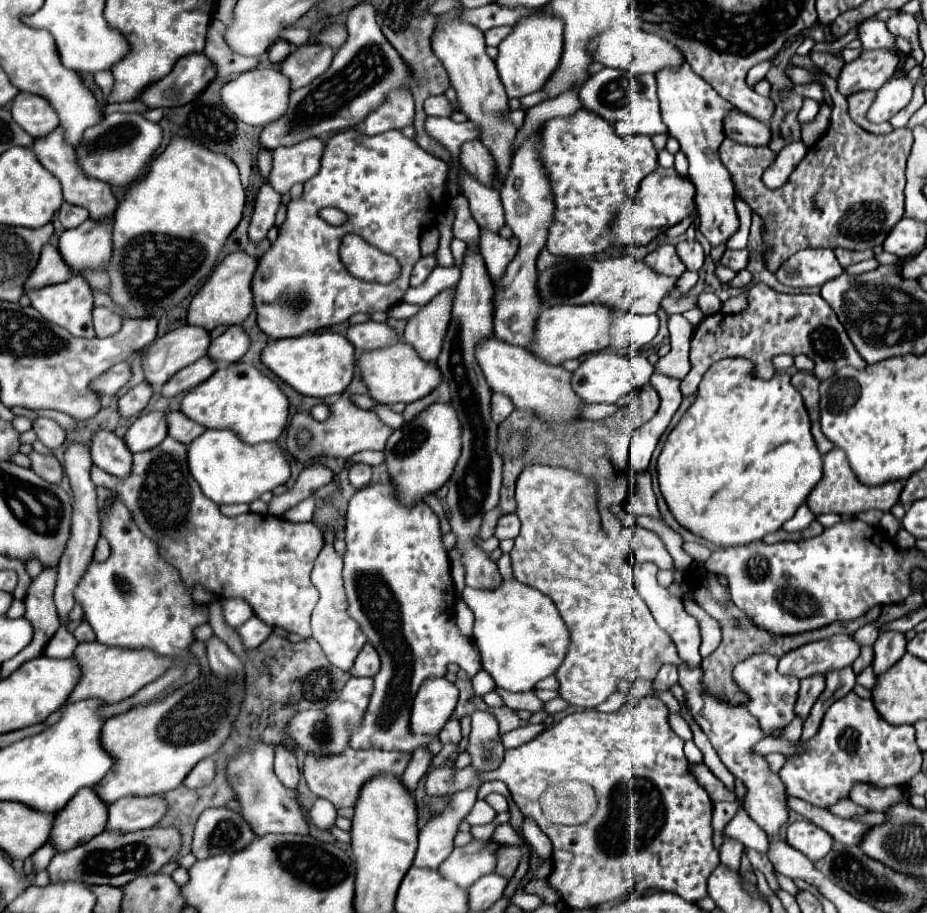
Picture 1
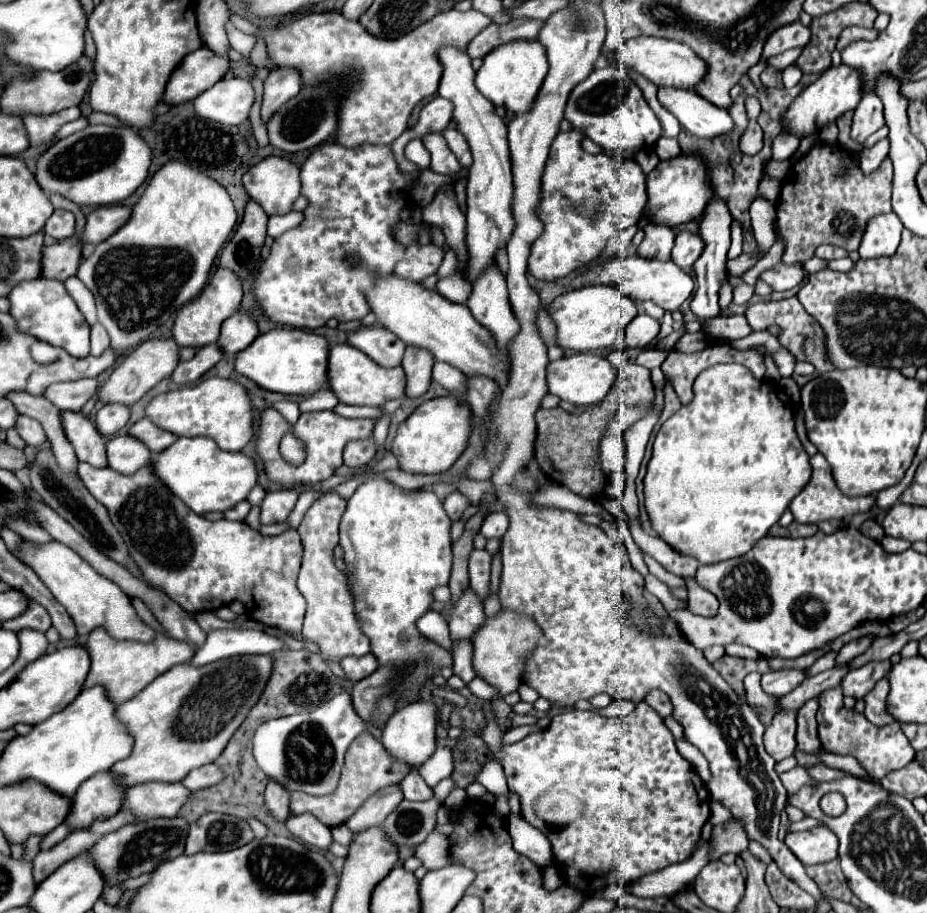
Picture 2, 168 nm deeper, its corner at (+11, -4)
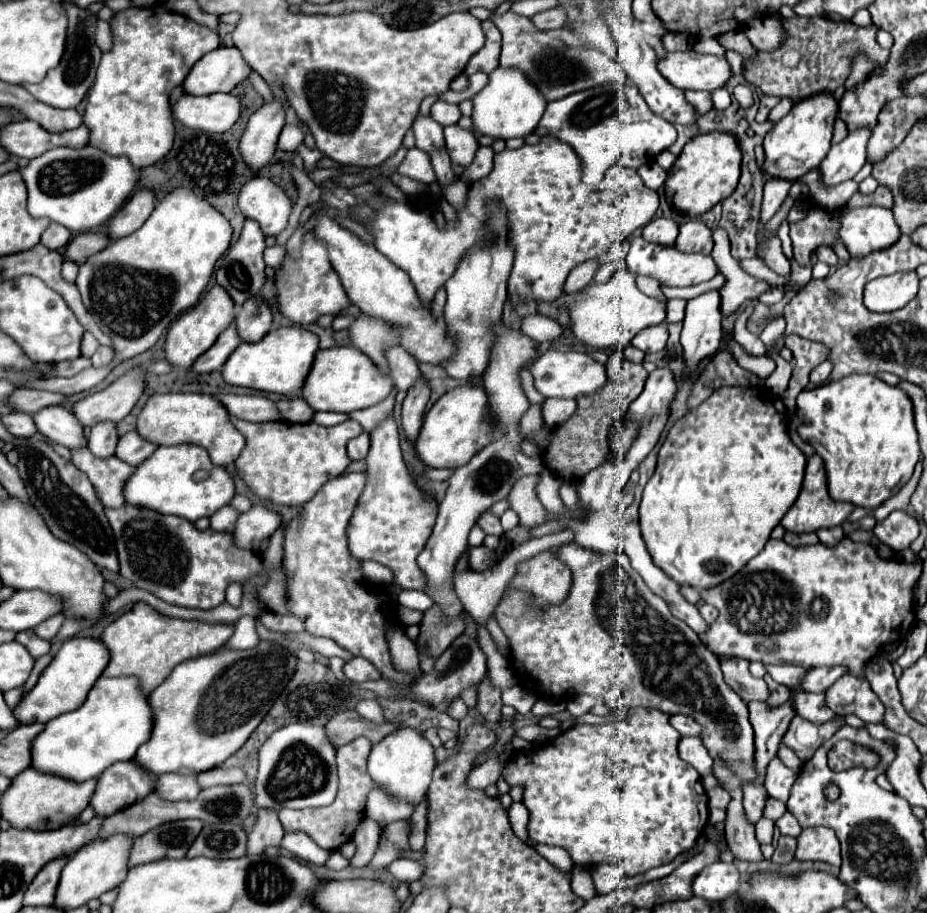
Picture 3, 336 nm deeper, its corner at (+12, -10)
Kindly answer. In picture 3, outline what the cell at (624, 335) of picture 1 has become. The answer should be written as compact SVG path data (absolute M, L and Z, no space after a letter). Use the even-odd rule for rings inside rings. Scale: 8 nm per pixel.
M661 323L661 325L655 325L655 327L643 329L643 331L631 341L631 345L635 345L637 349L641 349L643 353L657 353L657 351L661 351L661 349L665 347L667 337L669 337L667 323Z

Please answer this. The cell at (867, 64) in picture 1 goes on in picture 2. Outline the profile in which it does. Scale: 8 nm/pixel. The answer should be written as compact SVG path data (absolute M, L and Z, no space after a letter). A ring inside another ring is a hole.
M848 65L830 67L830 71L824 71L818 81L808 85L794 99L794 103L786 111L786 123L798 137L804 137L812 131L818 131L822 125L836 121L836 117L840 117L844 111L856 109L862 99L862 93L862 73L858 69L850 69Z

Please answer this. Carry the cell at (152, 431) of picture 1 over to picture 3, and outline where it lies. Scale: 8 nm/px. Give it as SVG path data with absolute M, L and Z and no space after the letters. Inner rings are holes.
M71 449L71 461L87 473L103 507L117 509L125 503L123 485L135 467L121 463L117 457L97 459L89 449Z

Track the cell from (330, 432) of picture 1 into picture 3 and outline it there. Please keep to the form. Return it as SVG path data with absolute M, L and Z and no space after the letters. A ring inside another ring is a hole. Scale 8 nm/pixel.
M231 415L231 423L245 437L245 449L235 461L239 477L259 499L287 507L307 503L331 477L343 474L351 463L345 445L363 431L361 425L351 419L335 427L323 427L317 423L299 425L287 421L249 423Z

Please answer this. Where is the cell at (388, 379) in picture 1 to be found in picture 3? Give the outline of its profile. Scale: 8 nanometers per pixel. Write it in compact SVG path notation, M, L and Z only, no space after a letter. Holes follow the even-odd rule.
M331 347L315 353L313 367L301 387L301 397L313 407L313 411L351 413L381 403L391 389L393 389L393 381L387 375L383 375L373 365L373 361L367 355L363 355L359 349Z

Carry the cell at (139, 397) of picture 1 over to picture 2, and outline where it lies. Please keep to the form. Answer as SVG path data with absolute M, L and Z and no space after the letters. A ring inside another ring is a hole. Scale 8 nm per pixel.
M108 403L104 405L98 413L96 413L96 429L110 437L114 433L118 433L130 419L130 407L126 407L124 403Z

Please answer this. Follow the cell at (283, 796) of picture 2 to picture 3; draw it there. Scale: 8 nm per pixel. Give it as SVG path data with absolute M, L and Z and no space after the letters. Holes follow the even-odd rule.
M259 809L257 815L259 815L257 823L255 823L253 831L249 833L247 855L261 855L271 845L279 847L279 843L283 839L283 827L279 823L277 811Z

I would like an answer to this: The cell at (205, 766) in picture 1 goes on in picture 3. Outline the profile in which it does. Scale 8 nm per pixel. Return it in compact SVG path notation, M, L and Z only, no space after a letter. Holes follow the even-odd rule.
M215 767L209 769L205 773L197 775L199 785L205 787L213 787L213 785L233 785L233 783L243 783L247 781L245 771L243 769L223 769L223 767Z

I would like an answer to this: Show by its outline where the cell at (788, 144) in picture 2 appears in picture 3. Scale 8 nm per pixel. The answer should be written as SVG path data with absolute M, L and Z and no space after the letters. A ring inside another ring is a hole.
M767 179L765 181L765 195L763 195L763 207L761 207L761 219L759 219L759 235L757 239L763 241L765 237L765 223L779 211L781 203L785 201L789 193L791 183L785 179Z

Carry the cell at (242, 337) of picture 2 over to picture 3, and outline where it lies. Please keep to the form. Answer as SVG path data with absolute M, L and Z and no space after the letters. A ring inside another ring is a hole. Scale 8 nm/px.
M251 297L239 307L235 319L237 319L239 337L243 341L259 341L269 333L273 313L271 313L269 303L263 297L261 299Z

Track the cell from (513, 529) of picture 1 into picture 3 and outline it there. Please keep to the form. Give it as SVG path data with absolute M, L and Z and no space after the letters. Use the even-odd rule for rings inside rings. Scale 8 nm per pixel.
M491 511L481 513L477 525L479 525L485 533L489 533L489 535L503 535L503 527L501 527L501 523L499 523L499 517L493 515Z

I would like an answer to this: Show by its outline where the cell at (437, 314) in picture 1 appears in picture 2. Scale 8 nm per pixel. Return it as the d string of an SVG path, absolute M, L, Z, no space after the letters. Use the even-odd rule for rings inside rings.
M406 345L402 369L406 373L406 397L420 397L430 387L430 373L432 373L434 359L430 351L422 351L420 347Z

